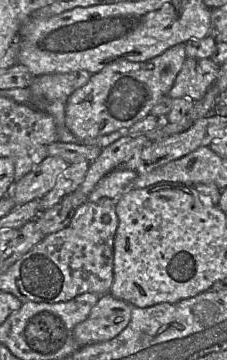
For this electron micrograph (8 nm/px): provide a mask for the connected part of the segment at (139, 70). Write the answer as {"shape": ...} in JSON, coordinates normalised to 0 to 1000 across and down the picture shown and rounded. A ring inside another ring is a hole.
{"shape":[[[815,119],[626,172],[511,167],[330,250],[291,283],[286,344],[357,392],[396,392],[520,361],[559,361],[661,317],[692,283],[740,261],[819,167]]]}

